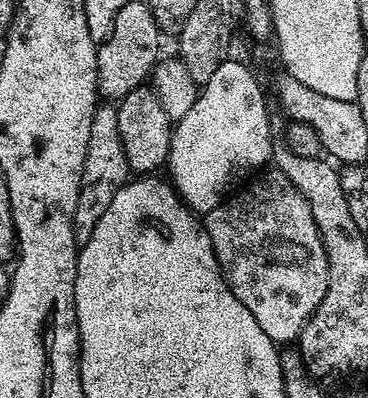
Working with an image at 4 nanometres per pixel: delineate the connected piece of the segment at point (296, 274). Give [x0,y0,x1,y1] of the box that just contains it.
[204,169,328,344]

